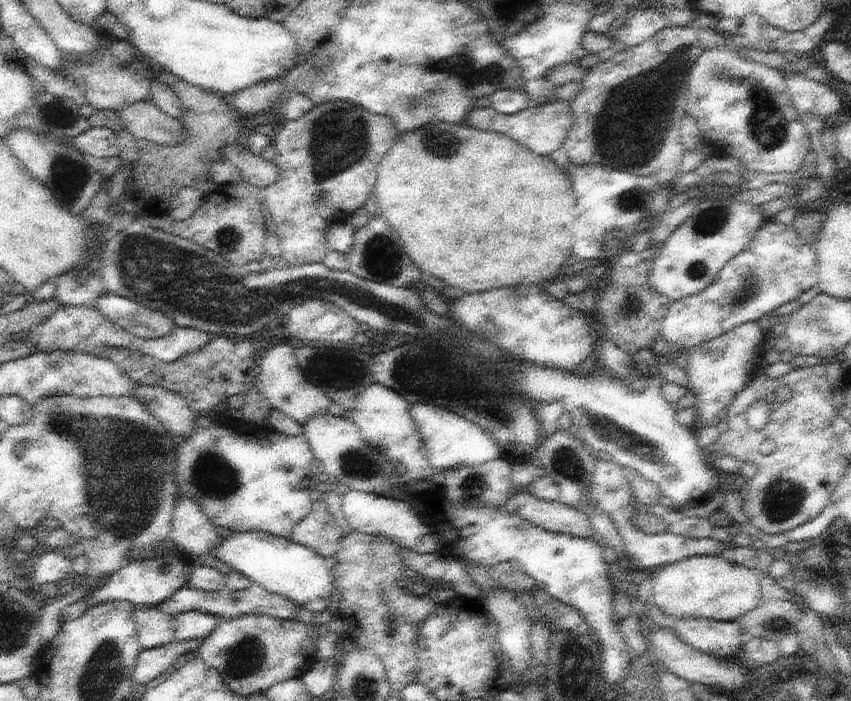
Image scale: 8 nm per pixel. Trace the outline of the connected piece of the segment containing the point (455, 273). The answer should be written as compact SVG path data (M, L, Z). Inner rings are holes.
M432 122L426 127L416 128L414 132L399 135L392 148L382 156L376 166L377 178L373 190L382 218L398 233L408 256L423 273L440 278L446 286L456 286L464 292L488 292L502 286L530 286L544 280L554 280L565 263L573 261L573 228L578 218L577 200L573 191L569 171L562 170L546 155L532 152L527 146L520 145L509 136L494 131L483 131L465 122L450 124Z

